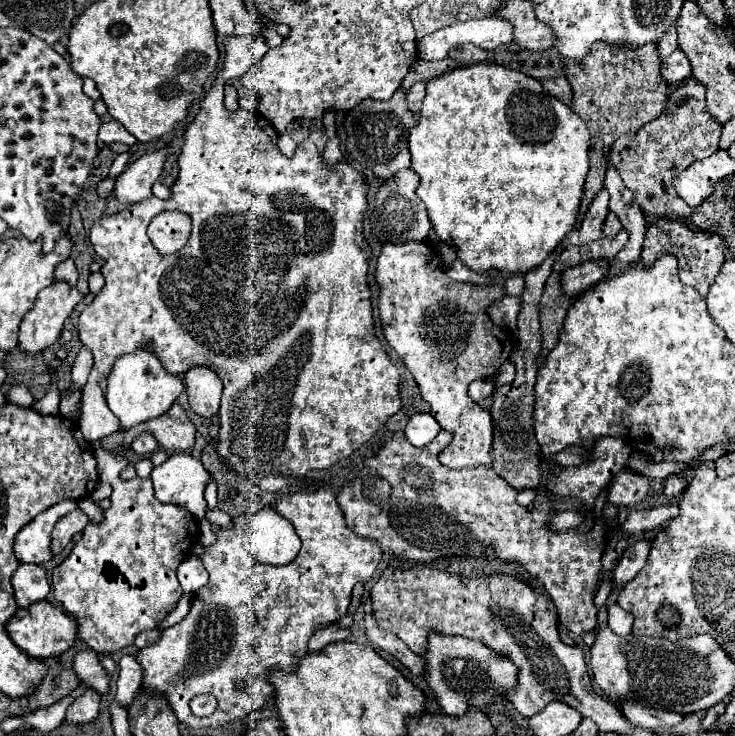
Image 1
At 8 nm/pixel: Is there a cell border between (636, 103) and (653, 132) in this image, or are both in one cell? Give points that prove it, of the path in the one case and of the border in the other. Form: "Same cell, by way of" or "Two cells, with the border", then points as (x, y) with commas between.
Two cells, with the border (610, 161), (610, 151), (617, 138), (620, 138), (622, 135), (635, 135), (639, 128), (658, 118), (664, 112), (668, 97)

